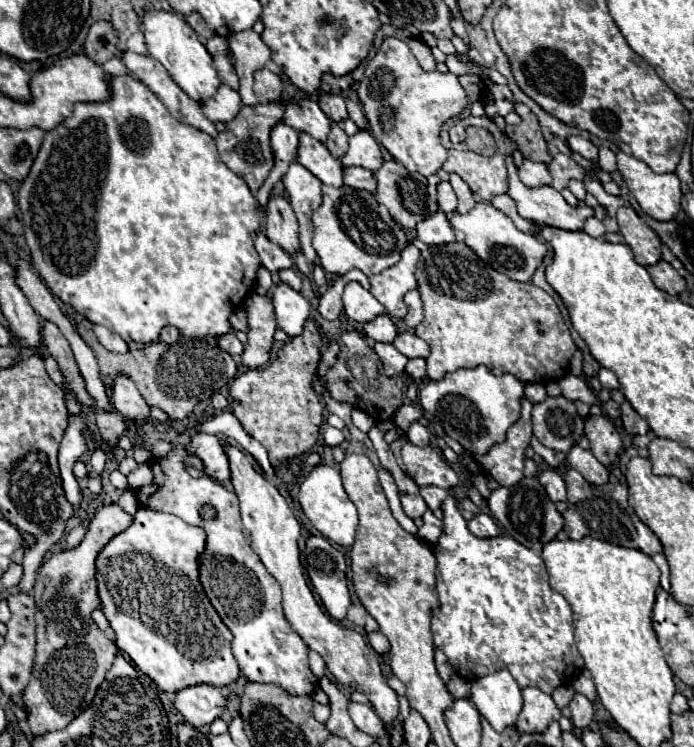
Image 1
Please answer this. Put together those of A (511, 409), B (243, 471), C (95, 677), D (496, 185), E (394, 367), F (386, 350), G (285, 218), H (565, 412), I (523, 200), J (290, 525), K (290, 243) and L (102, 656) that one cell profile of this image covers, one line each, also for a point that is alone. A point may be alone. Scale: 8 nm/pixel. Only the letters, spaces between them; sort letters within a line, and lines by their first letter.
A
B J
C L
D
E F
G K
H
I

